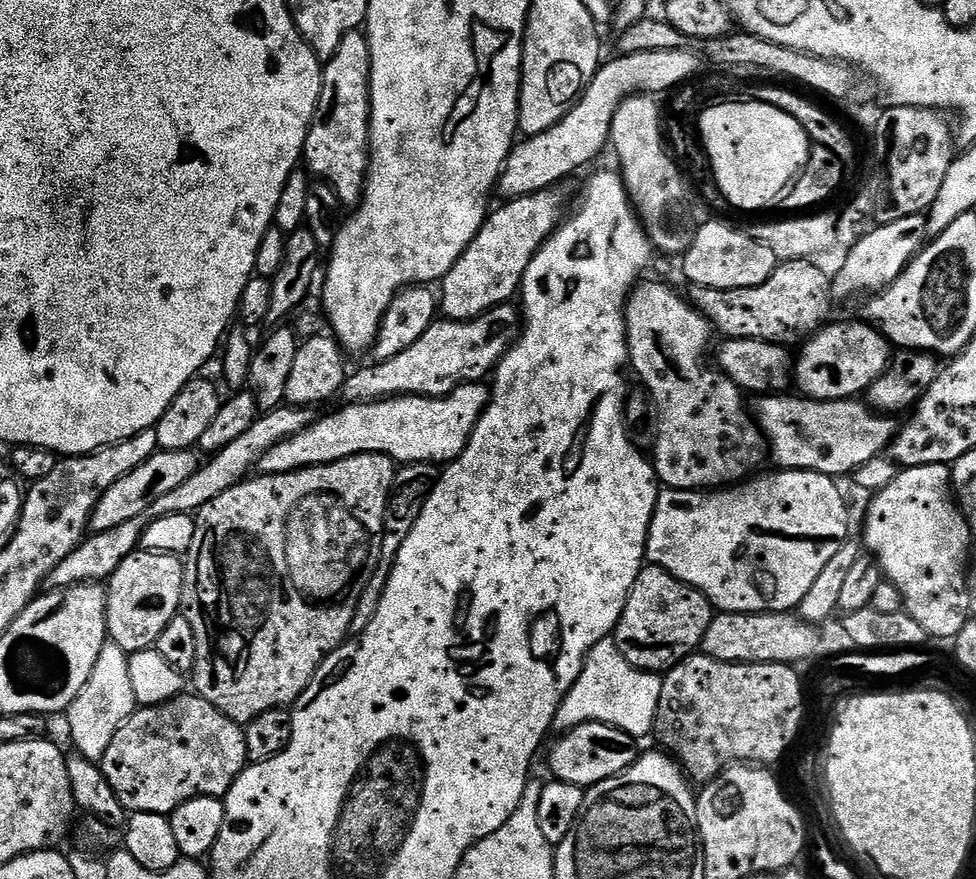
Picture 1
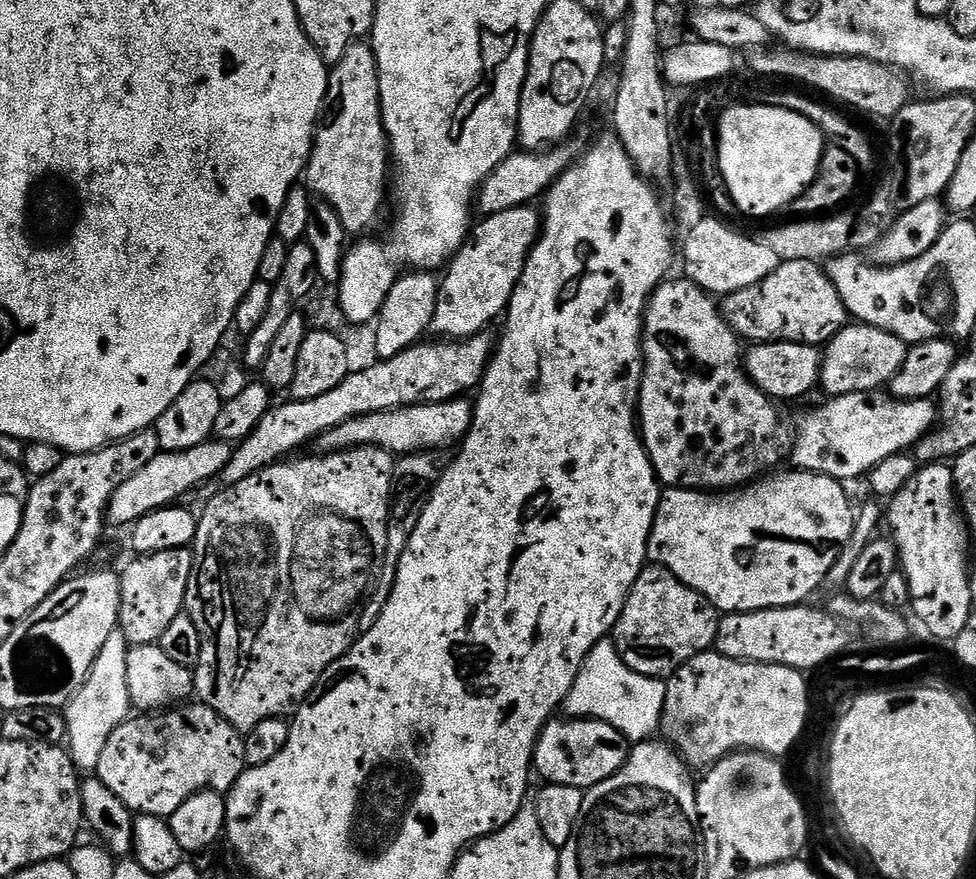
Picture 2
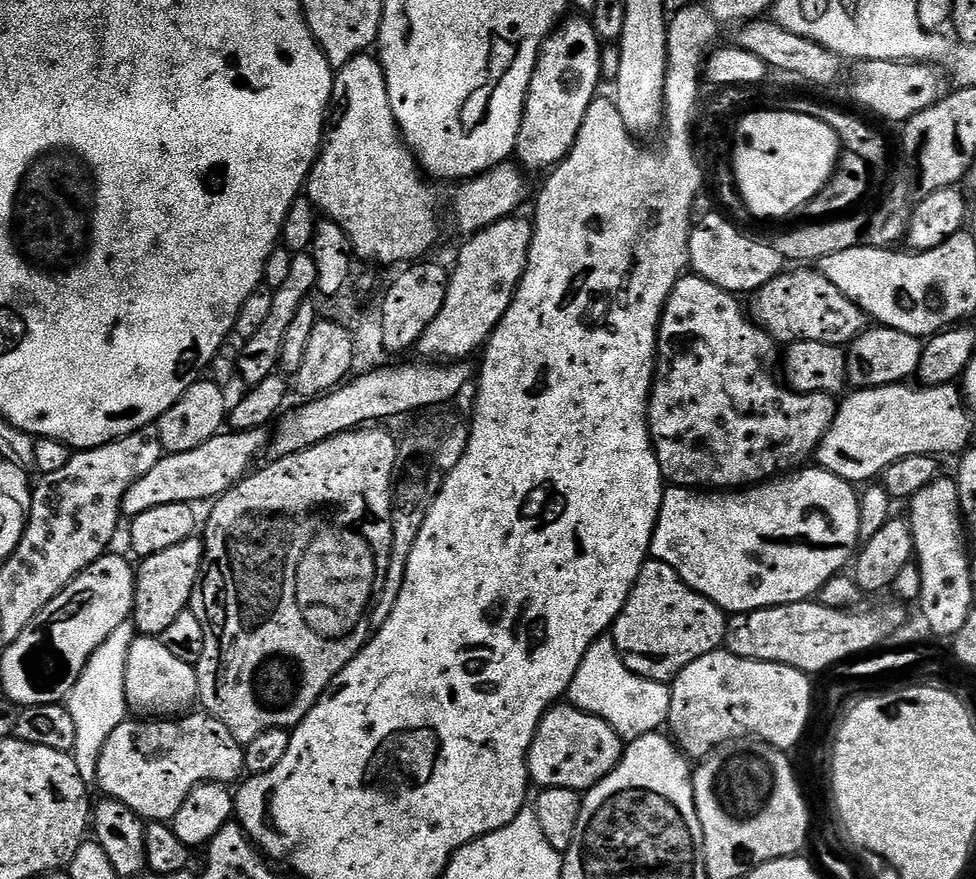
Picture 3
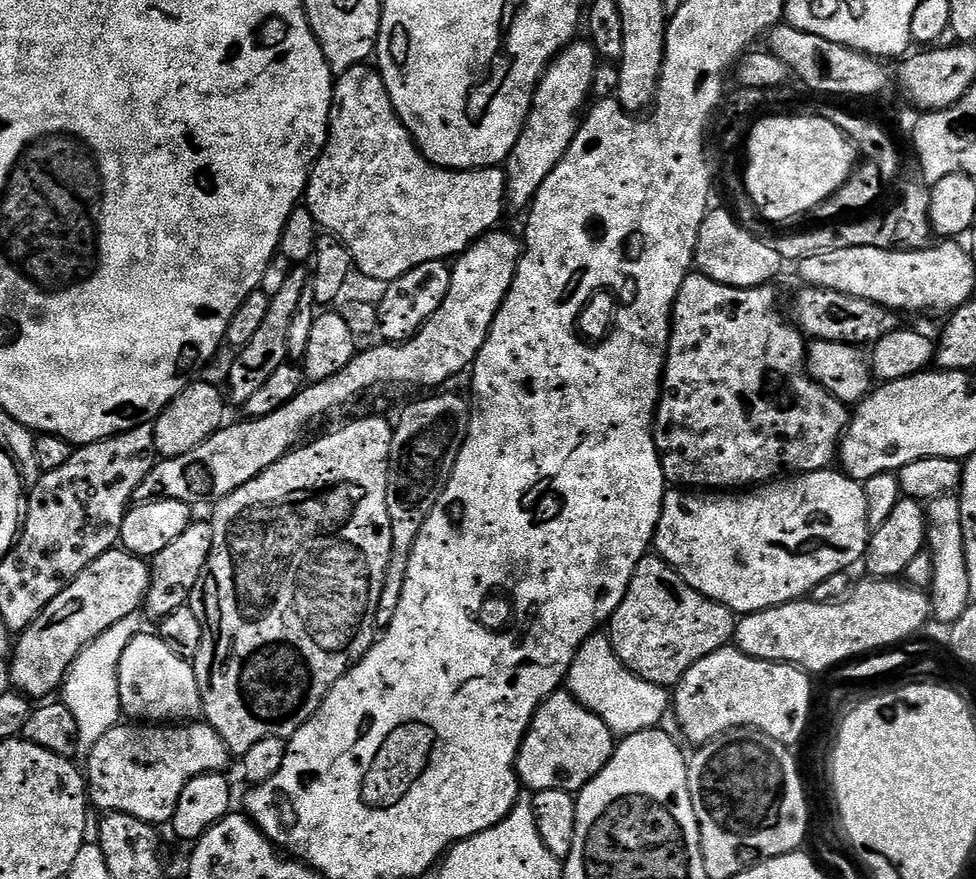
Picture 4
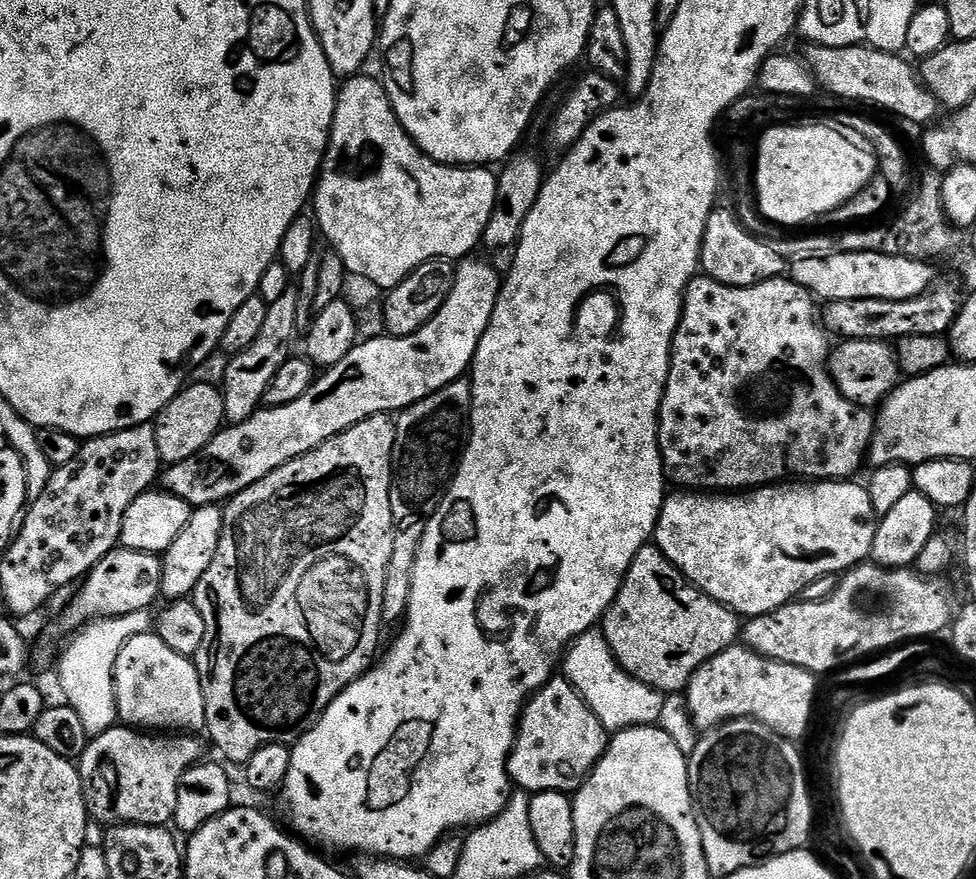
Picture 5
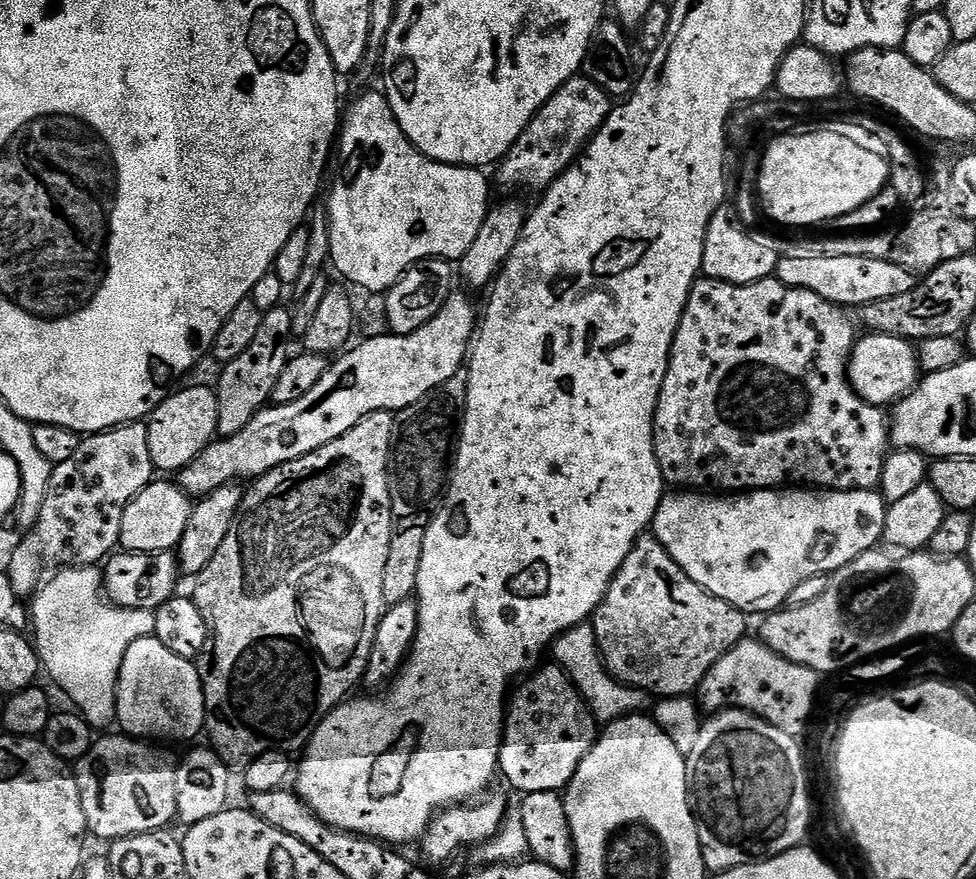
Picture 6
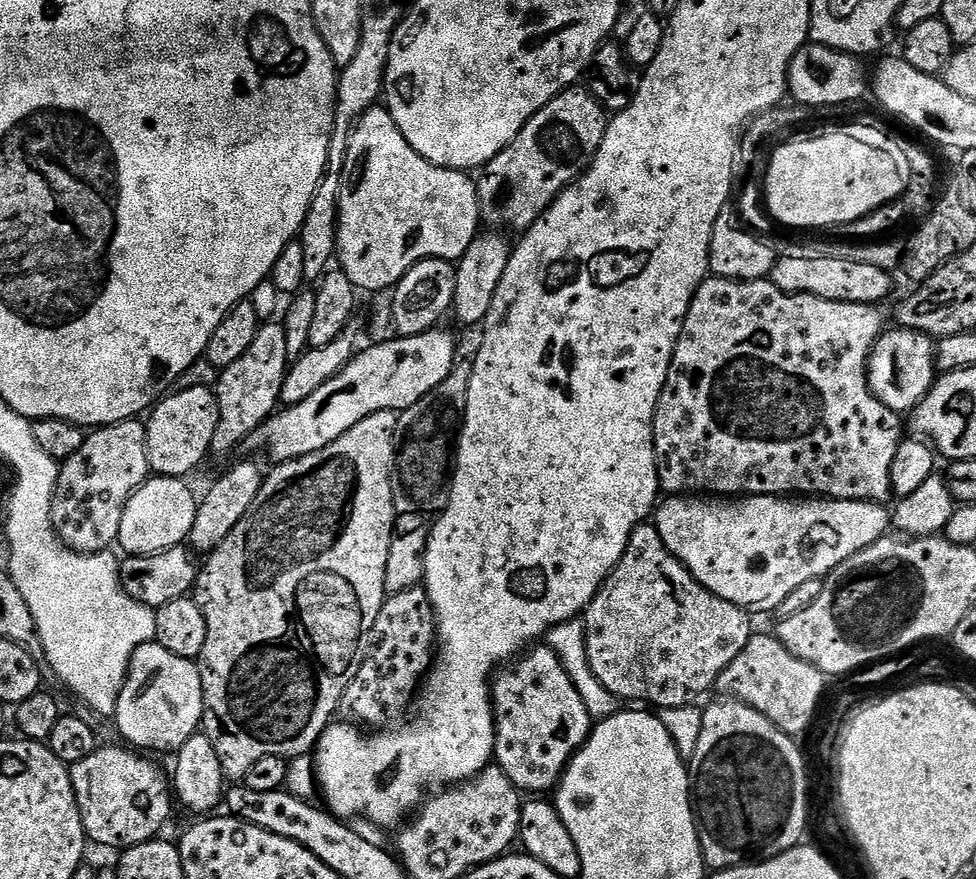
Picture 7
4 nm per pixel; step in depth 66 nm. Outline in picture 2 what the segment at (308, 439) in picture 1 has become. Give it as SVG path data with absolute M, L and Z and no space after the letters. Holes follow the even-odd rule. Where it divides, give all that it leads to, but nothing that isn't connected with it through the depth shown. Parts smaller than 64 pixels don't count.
M457 398L445 404L415 404L409 408L395 408L393 412L375 412L342 422L329 432L323 432L318 447L324 452L343 454L349 448L384 448L393 454L420 454L425 450L440 450L447 444L463 441L472 429L474 404L471 399Z

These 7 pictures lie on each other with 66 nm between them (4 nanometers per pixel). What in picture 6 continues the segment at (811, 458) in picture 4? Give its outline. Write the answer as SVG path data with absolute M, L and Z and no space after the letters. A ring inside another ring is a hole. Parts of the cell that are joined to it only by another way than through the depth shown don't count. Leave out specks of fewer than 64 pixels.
M775 278L753 284L697 279L696 285L690 290L690 298L686 302L676 337L672 340L672 353L668 359L666 378L662 382L656 407L656 421L652 427L654 450L665 485L680 490L719 490L724 494L739 494L761 488L779 489L781 486L811 486L816 490L833 492L870 492L879 489L884 459L890 451L890 424L884 408L868 404L848 385L848 359L858 339L858 331L857 325L852 325L844 312L847 311L839 304L831 304L810 290L786 286Z

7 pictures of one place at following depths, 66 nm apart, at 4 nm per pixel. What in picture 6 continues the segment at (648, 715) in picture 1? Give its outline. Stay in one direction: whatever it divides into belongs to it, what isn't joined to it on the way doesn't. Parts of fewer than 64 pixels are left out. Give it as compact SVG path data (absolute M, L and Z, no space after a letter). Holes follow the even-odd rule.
M585 622L566 630L554 641L550 652L551 655L556 655L553 656L555 663L559 664L560 669L570 677L572 684L580 691L581 698L597 721L620 720L623 716L639 713L643 709L640 707L646 700L645 693L629 688L627 684L622 684L608 675L608 667L604 665L604 660L600 656L600 647L591 623Z

